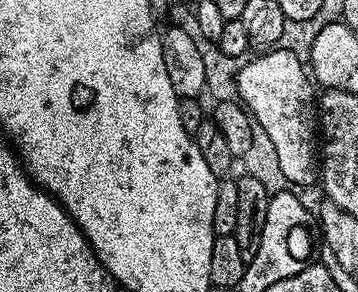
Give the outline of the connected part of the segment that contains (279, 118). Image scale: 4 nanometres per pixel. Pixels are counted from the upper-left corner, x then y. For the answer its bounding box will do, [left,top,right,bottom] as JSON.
[236,49,318,188]

